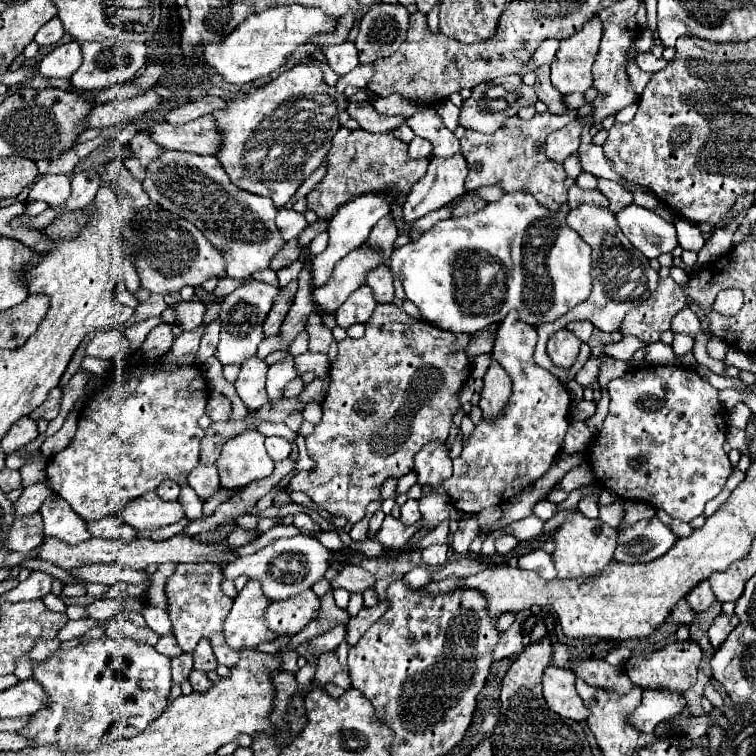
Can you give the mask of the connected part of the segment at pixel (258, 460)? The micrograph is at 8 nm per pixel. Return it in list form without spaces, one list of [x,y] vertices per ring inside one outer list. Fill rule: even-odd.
[[[247,429],[223,445],[221,457],[217,459],[221,487],[241,489],[273,473],[273,461],[263,441],[265,437],[257,429]]]

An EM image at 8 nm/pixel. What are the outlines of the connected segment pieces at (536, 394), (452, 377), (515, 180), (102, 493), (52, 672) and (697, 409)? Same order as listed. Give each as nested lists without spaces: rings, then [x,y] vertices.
[[[507,313],[497,329],[491,353],[513,383],[507,407],[503,407],[501,415],[493,421],[481,421],[473,429],[471,437],[463,441],[461,455],[453,461],[453,475],[439,485],[439,489],[423,489],[421,497],[443,495],[455,509],[473,515],[481,509],[507,503],[513,495],[531,487],[549,471],[563,447],[573,401],[567,387],[535,363],[535,343],[535,327],[523,325],[517,313]]]
[[[377,305],[377,309],[373,311],[369,323],[365,325],[365,335],[361,339],[343,339],[339,341],[339,353],[337,353],[337,359],[335,363],[331,365],[331,387],[329,387],[329,393],[323,401],[323,417],[321,421],[315,425],[315,431],[311,435],[305,437],[305,443],[307,443],[307,453],[309,457],[315,461],[315,467],[311,471],[297,471],[289,483],[285,485],[285,491],[303,491],[305,495],[309,495],[321,509],[329,511],[331,515],[335,517],[345,517],[349,523],[357,523],[365,517],[365,507],[373,501],[373,499],[379,499],[379,489],[383,485],[385,479],[389,477],[403,477],[405,473],[409,473],[413,469],[413,457],[415,453],[429,441],[447,441],[449,437],[449,429],[453,425],[453,415],[455,411],[459,409],[459,391],[465,383],[465,379],[469,377],[469,359],[465,355],[465,347],[469,343],[471,335],[469,333],[457,333],[457,337],[453,333],[447,333],[447,331],[441,331],[441,329],[435,329],[431,323],[427,321],[421,321],[421,319],[413,319],[409,317],[401,307],[397,305]]]
[[[569,111],[563,115],[541,113],[529,121],[521,117],[509,117],[503,127],[495,133],[479,133],[479,131],[465,131],[461,139],[461,153],[467,161],[469,173],[465,181],[467,191],[475,191],[485,185],[499,185],[505,193],[511,191],[525,191],[531,193],[541,205],[551,211],[559,211],[559,207],[567,201],[565,189],[565,171],[563,165],[557,161],[549,161],[545,155],[545,139],[549,133],[565,127],[577,117],[577,111]]]
[[[147,363],[137,367],[135,377],[105,387],[83,409],[71,445],[47,459],[47,481],[53,493],[65,499],[85,521],[95,521],[107,515],[119,515],[129,501],[147,491],[155,491],[165,479],[185,485],[189,471],[199,463],[199,445],[205,431],[197,421],[205,415],[207,393],[207,383],[195,365],[165,371],[155,363]]]
[[[93,639],[87,645],[73,647],[67,651],[57,651],[45,663],[35,663],[33,679],[37,679],[49,693],[51,703],[31,717],[29,727],[19,733],[33,741],[33,747],[59,745],[63,751],[71,747],[81,747],[93,751],[103,743],[111,743],[119,737],[135,737],[147,725],[151,725],[167,707],[167,695],[173,685],[171,681],[171,659],[155,651],[151,645],[135,643],[133,639]]]
[[[669,365],[669,367],[637,367],[637,369],[629,369],[623,377],[613,379],[607,385],[609,397],[611,397],[611,405],[609,405],[609,415],[603,423],[603,429],[599,431],[599,435],[591,441],[589,447],[589,465],[595,471],[595,481],[603,487],[603,489],[611,489],[619,499],[629,499],[629,501],[647,501],[649,505],[653,505],[655,509],[663,509],[667,511],[673,519],[681,519],[681,521],[691,521],[699,515],[703,515],[705,503],[711,501],[713,497],[719,495],[719,491],[723,489],[729,473],[733,471],[733,465],[729,461],[729,457],[723,451],[723,441],[725,441],[725,433],[727,433],[727,421],[725,421],[725,409],[717,399],[717,389],[711,387],[707,381],[703,381],[695,371],[691,369],[683,369],[677,365]]]

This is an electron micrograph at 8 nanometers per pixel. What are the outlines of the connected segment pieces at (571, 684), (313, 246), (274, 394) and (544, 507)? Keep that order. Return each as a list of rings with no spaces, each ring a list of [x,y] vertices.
[[[549,665],[543,673],[541,685],[547,707],[551,707],[561,717],[573,721],[585,721],[589,709],[583,705],[581,697],[575,691],[575,675],[571,671]]]
[[[323,231],[323,233],[319,233],[311,243],[309,243],[309,247],[307,247],[307,251],[311,253],[311,255],[319,255],[325,247],[327,247],[327,241],[329,241],[329,237],[327,237],[327,231]]]
[[[293,357],[287,361],[271,365],[269,373],[267,373],[267,397],[269,397],[269,401],[283,399],[285,385],[295,377],[297,377],[297,371],[293,365]]]
[[[544,499],[537,503],[534,507],[534,514],[543,521],[547,521],[551,517],[553,517],[557,509],[557,504],[547,502],[551,501],[549,501],[548,499]]]

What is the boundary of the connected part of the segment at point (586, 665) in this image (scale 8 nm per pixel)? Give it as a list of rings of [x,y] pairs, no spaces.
[[[587,659],[587,661],[581,661],[573,669],[573,673],[579,675],[579,677],[583,677],[585,683],[589,683],[591,687],[615,691],[619,695],[629,693],[631,687],[633,687],[631,679],[627,677],[627,673],[625,673],[625,669],[621,665],[615,667],[615,665],[609,665],[603,659]]]

